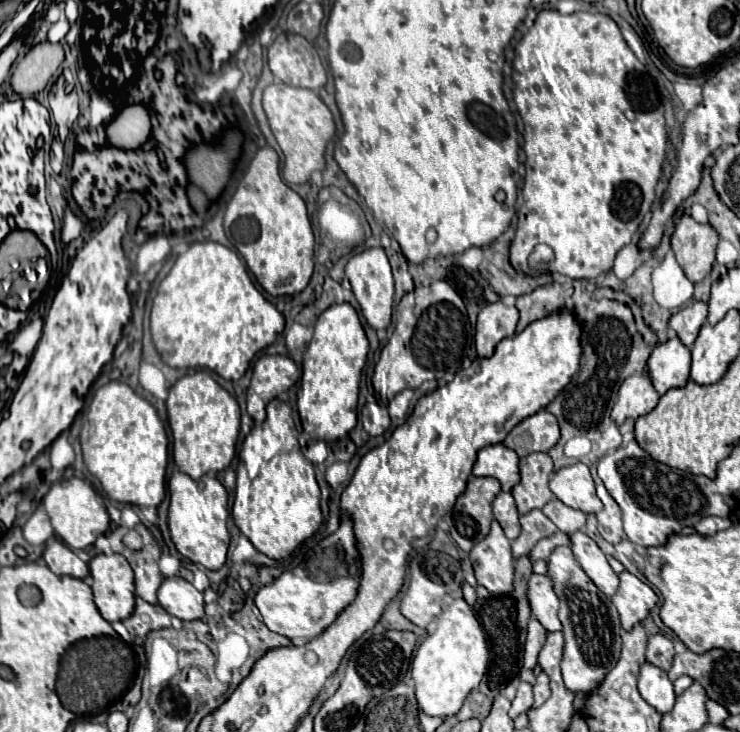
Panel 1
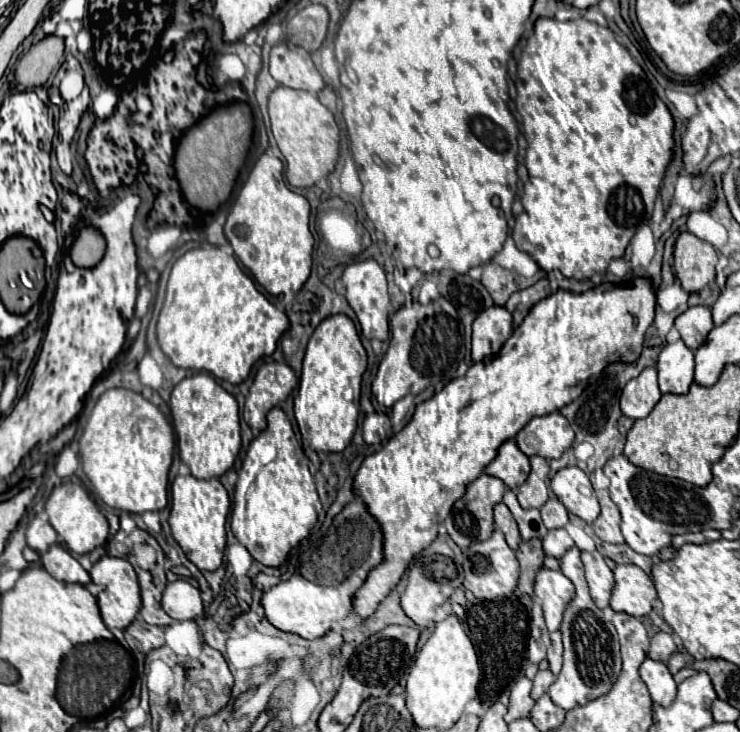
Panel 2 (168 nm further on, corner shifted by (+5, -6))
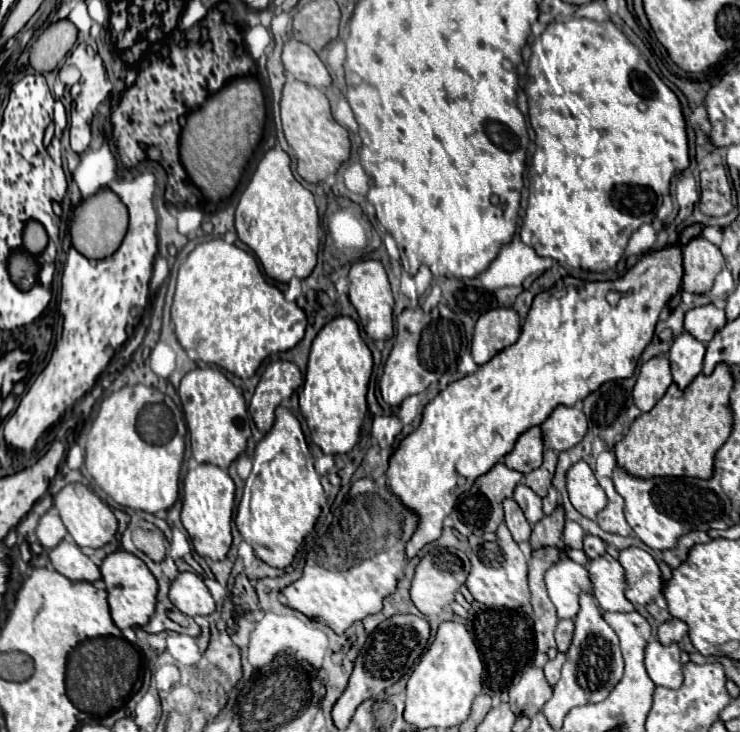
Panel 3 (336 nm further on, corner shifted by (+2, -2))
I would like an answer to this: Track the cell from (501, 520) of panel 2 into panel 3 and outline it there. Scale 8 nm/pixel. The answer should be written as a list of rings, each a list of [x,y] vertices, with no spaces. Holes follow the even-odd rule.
[[[505,500],[505,502],[503,502],[503,510],[505,510],[505,524],[507,524],[513,540],[515,540],[517,544],[529,540],[529,536],[531,536],[531,526],[529,526],[529,522],[525,520],[525,516],[523,516],[521,508],[517,506],[517,502],[515,502],[515,500]]]

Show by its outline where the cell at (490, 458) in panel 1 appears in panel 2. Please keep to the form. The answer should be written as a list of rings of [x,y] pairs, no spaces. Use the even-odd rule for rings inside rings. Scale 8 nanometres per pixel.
[[[508,440],[484,472],[504,480],[508,486],[520,486],[530,474],[530,458],[516,446],[516,440]]]

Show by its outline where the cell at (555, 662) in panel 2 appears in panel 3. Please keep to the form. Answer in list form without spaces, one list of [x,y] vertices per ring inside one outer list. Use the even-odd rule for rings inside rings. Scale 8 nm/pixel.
[[[559,620],[557,630],[555,630],[555,640],[557,640],[557,650],[567,652],[573,636],[573,620]]]

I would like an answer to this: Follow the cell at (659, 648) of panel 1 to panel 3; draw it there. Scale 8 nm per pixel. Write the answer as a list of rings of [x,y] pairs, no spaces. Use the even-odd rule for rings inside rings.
[[[671,618],[671,620],[667,620],[667,622],[663,622],[663,624],[659,626],[659,630],[657,630],[657,640],[659,640],[661,644],[673,644],[673,642],[679,644],[685,634],[687,634],[687,624],[681,622],[681,620]]]

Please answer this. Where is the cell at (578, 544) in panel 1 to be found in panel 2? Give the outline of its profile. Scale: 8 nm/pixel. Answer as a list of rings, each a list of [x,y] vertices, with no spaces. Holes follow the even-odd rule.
[[[594,550],[594,552],[582,552],[582,562],[586,568],[586,582],[590,586],[592,600],[596,602],[598,608],[606,608],[610,602],[610,594],[614,588],[614,574],[606,566],[604,556]]]

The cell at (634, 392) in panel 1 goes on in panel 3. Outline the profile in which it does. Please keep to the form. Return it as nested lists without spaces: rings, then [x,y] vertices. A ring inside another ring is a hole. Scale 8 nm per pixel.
[[[655,356],[649,362],[645,362],[639,370],[637,382],[633,386],[633,404],[641,412],[649,412],[659,398],[667,392],[667,388],[673,384],[669,360],[663,356]]]

